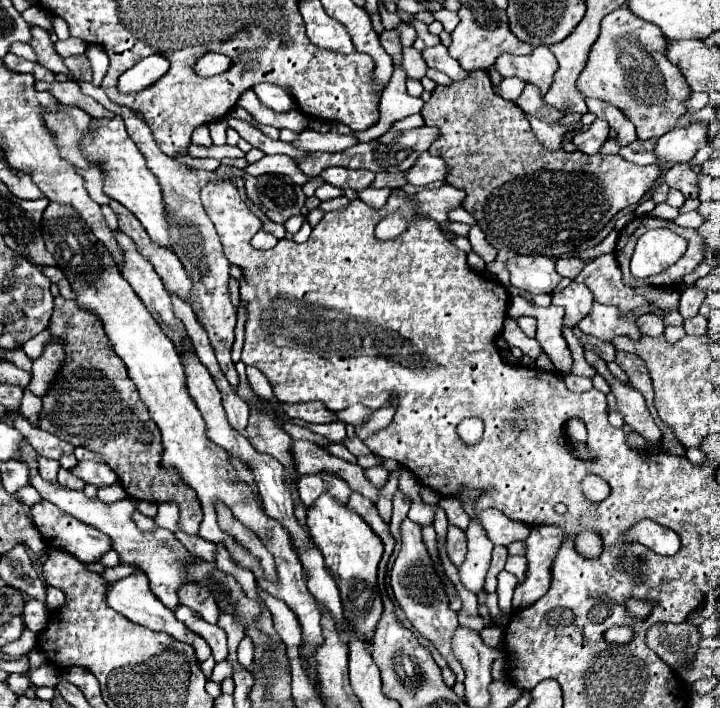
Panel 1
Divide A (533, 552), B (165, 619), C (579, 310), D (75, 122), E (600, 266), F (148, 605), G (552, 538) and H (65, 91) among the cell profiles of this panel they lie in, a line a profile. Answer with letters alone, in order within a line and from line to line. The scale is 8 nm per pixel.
A G
B F
C
D
E
H

